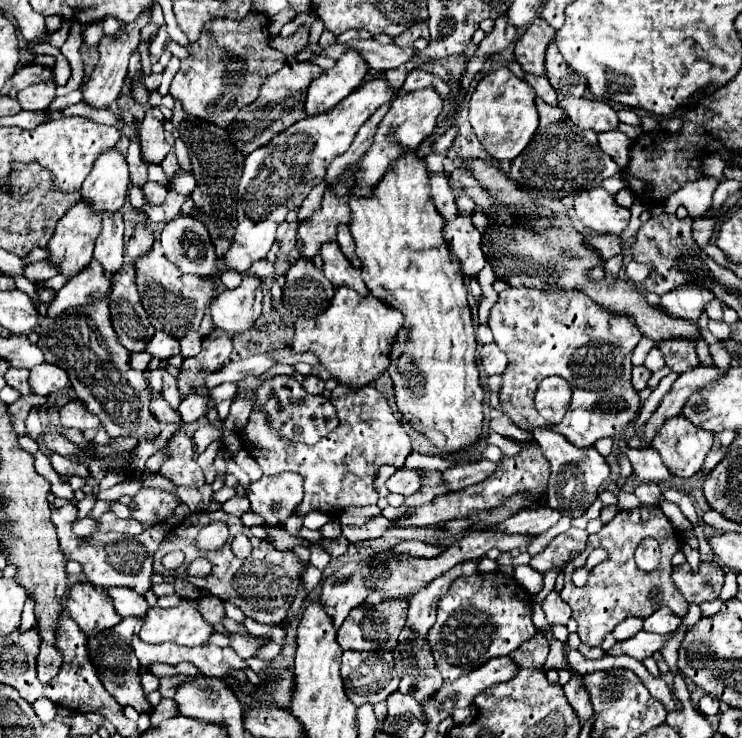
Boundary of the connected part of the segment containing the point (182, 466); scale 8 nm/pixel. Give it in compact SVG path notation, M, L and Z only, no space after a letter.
M178 432L164 450L170 452L170 458L162 464L162 476L178 486L200 488L206 484L202 468L194 460L194 442L184 432Z

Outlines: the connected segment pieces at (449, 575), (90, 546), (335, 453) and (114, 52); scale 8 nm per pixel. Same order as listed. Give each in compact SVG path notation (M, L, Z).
M464 562L458 564L458 568L448 570L442 578L438 578L436 582L432 582L428 588L424 588L420 594L412 596L408 600L408 618L406 618L406 626L416 632L414 640L422 638L434 624L436 620L436 604L438 600L448 592L448 586L452 584L452 578L462 576L462 574L474 574L476 572L476 562Z
M69 503L56 511L53 511L51 520L56 527L58 542L60 542L60 550L64 552L64 556L68 560L76 560L82 564L86 578L100 586L100 588L108 588L108 586L128 586L132 590L136 590L138 594L146 594L146 590L150 590L150 576L152 576L152 552L154 548L158 548L158 544L164 540L166 536L166 528L162 530L160 526L154 526L150 530L144 530L138 536L126 536L126 534L118 534L118 532L96 532L92 538L78 538L72 531L72 524L78 518L78 509L75 505Z
M338 386L330 392L330 398L338 410L340 424L332 436L326 436L314 446L284 440L280 432L268 428L268 416L264 416L260 408L252 410L248 424L238 432L242 448L252 454L264 474L296 472L304 478L304 500L296 508L296 514L300 516L312 510L340 514L348 506L376 504L378 494L374 490L374 478L378 468L384 465L401 468L410 454L410 438L402 422L374 386L364 386L356 392Z
M148 8L148 12L144 12L144 16L140 16L140 20L134 20L134 22L126 24L126 28L118 36L106 36L104 34L100 38L100 44L98 44L100 62L92 70L92 74L88 76L88 82L82 90L82 94L84 94L82 102L84 104L88 104L92 108L108 108L120 96L124 78L128 76L128 58L130 58L132 50L136 50L136 46L140 42L140 30L150 22L150 18L152 18L152 8Z

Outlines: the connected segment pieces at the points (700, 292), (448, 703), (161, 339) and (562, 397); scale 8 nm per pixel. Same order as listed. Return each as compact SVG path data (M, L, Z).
M688 286L688 288L676 288L676 292L668 292L668 296L662 296L660 304L668 314L696 322L700 312L710 300L712 300L712 292L704 288Z
M510 656L488 660L488 664L474 668L460 676L460 680L444 684L432 700L424 702L426 714L430 720L444 720L452 716L456 708L468 708L480 690L498 682L508 682L512 676L516 676L516 662Z
M156 332L154 338L148 342L146 346L148 354L164 360L164 358L172 358L174 354L180 352L180 340L178 338L172 338L170 334L166 332Z
M548 376L538 386L534 406L540 412L540 416L548 420L548 424L556 424L564 418L564 412L568 412L570 396L572 390L560 376Z

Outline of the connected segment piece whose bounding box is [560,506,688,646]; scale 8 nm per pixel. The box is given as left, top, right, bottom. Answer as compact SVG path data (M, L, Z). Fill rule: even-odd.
M640 506L632 512L618 512L608 524L604 524L604 528L598 534L588 536L588 544L586 550L566 566L564 576L566 576L566 584L560 592L562 600L572 608L572 616L578 622L578 636L584 644L588 646L600 646L604 636L608 632L614 630L616 624L620 624L622 620L636 616L636 618L648 618L658 606L652 602L650 598L650 590L658 588L662 592L660 602L668 608L672 608L672 612L676 616L684 616L688 610L688 602L684 600L684 596L680 596L680 592L676 592L676 586L672 584L672 566L670 560L678 550L678 538L676 538L676 528L672 526L672 522L660 512L658 506ZM644 538L656 538L662 544L662 560L660 560L660 568L656 568L656 572L644 572L636 566L634 562L634 550L640 544L640 540ZM596 548L604 548L608 550L610 558L602 564L596 566L594 572L590 572L590 578L586 582L586 586L578 588L574 586L574 582L570 580L572 572L578 568L584 568L588 554Z

